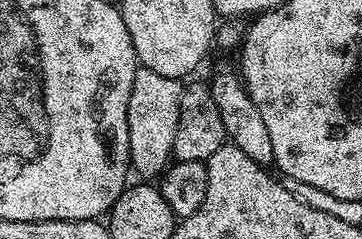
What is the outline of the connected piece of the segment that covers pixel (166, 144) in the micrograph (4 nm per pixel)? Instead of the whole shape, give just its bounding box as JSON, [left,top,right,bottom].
[127,66,185,179]

